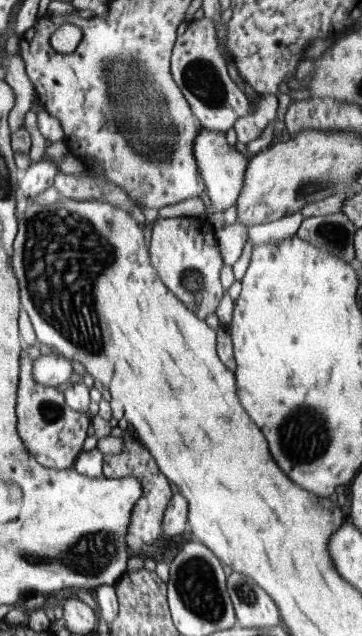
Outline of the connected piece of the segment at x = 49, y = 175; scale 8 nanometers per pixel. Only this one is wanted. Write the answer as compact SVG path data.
M48 158L31 163L24 175L19 178L19 189L31 200L46 188L54 186L54 177L58 172L58 166Z

